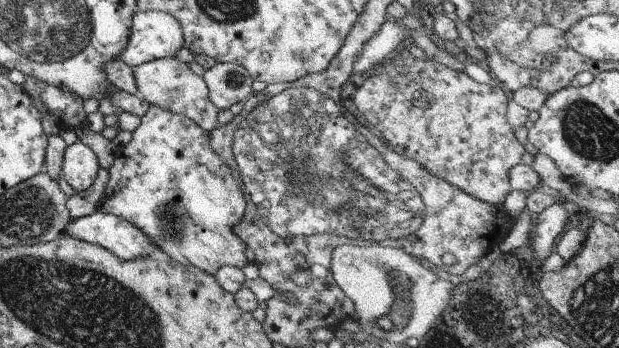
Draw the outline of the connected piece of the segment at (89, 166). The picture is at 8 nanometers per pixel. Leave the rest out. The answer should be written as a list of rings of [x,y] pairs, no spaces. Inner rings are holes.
[[[78,139],[64,148],[61,174],[64,181],[77,193],[90,187],[98,168],[96,155]]]

